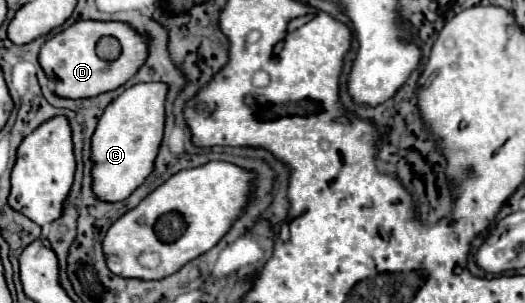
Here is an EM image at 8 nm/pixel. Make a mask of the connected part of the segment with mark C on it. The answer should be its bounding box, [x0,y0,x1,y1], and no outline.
[91,83,167,199]

